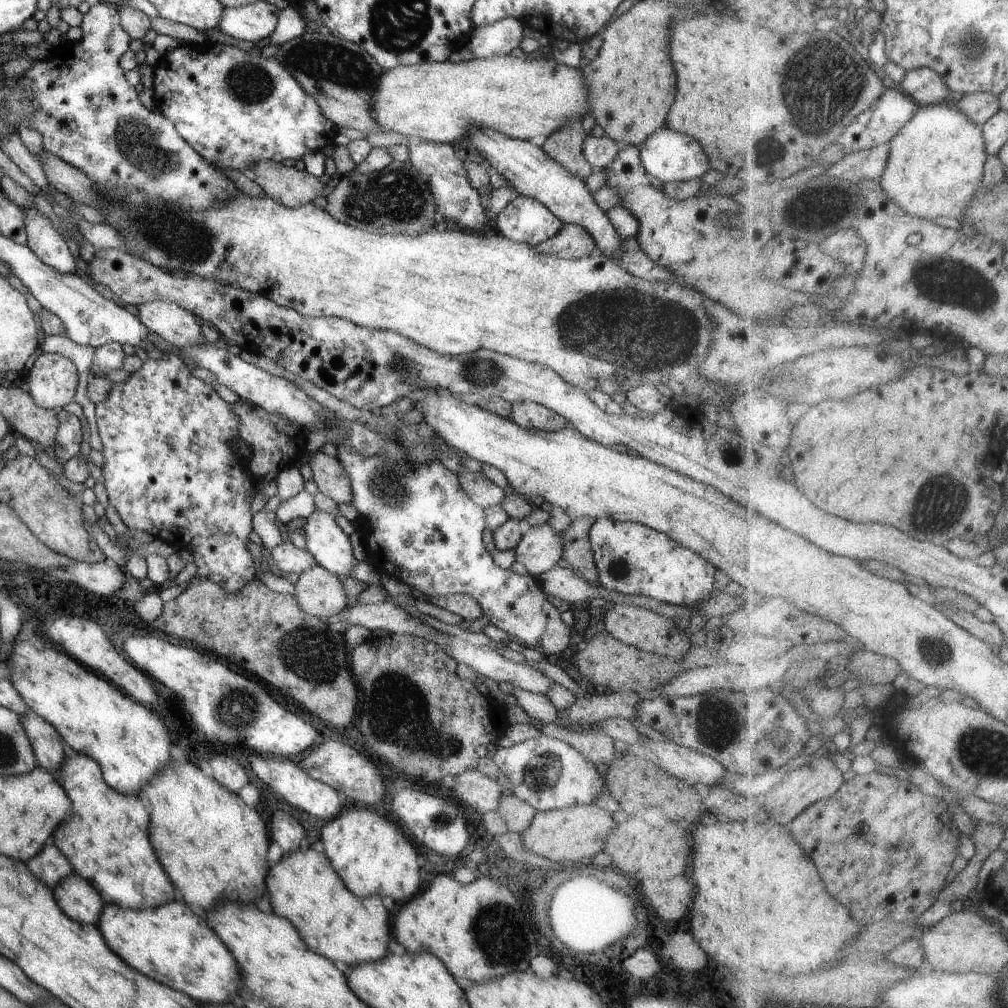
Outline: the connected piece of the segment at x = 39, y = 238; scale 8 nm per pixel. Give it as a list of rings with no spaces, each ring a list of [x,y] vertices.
[[[34,209],[23,210],[23,223],[26,246],[44,264],[53,266],[60,273],[74,273],[74,252],[46,215]]]

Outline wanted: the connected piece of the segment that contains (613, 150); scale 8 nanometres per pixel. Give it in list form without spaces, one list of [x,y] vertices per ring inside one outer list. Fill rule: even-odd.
[[[591,134],[584,139],[583,155],[594,170],[606,170],[614,162],[614,158],[622,148],[624,148],[622,144],[612,140],[606,134],[602,137]]]

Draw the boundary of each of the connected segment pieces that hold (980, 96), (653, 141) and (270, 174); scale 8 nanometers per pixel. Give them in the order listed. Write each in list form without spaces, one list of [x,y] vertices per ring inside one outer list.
[[[987,92],[970,93],[958,97],[956,106],[982,126],[1003,109],[1001,97]]]
[[[662,126],[639,146],[639,157],[644,170],[660,182],[680,182],[690,179],[706,180],[714,176],[702,147],[690,136]]]
[[[258,161],[250,168],[248,175],[271,199],[292,208],[312,203],[318,196],[325,197],[331,189],[331,185],[322,183],[320,177],[276,161]]]

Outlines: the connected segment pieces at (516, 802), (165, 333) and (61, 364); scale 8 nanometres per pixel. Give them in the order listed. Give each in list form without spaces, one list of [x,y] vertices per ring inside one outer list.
[[[509,793],[500,797],[497,811],[504,817],[508,832],[518,834],[522,834],[531,825],[538,812],[532,805]]]
[[[151,300],[137,309],[137,317],[150,333],[158,334],[178,349],[208,342],[202,334],[202,322],[176,303]]]
[[[43,352],[25,380],[28,392],[39,407],[59,411],[74,401],[78,371],[67,358]]]

